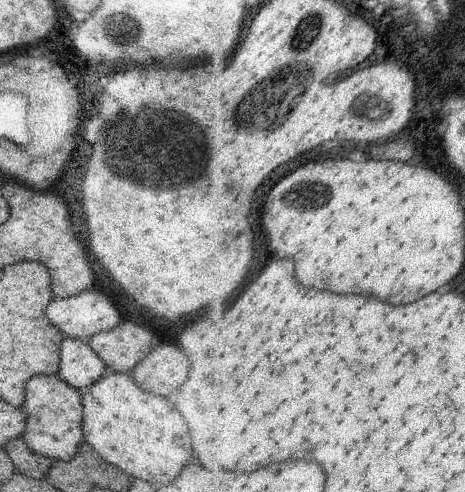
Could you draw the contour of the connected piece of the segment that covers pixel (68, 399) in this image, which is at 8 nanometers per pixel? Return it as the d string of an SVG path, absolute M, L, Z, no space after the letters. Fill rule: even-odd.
M35 375L25 384L22 409L26 414L23 437L32 452L64 463L76 456L84 436L83 391L57 375Z

